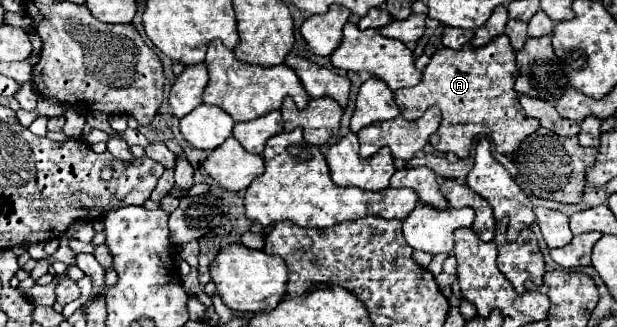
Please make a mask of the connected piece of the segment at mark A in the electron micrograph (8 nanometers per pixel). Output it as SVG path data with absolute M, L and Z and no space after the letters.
M507 35L495 37L485 47L465 45L463 49L439 49L423 71L419 85L395 91L395 101L405 119L419 119L425 109L439 107L443 121L437 133L431 135L431 145L441 153L455 153L461 159L469 157L475 137L489 137L497 151L513 153L525 137L539 129L539 121L523 113L519 97L513 89L517 77L515 49Z

